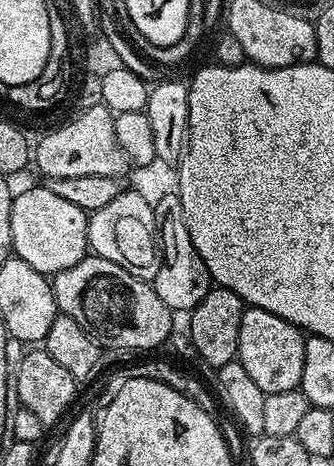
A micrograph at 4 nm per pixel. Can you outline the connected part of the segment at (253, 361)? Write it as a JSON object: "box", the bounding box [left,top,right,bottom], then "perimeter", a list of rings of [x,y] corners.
{"box":[236,307,305,393],"perimeter":[[[253,307],[243,308],[236,360],[242,364],[244,371],[248,371],[260,391],[275,393],[299,388],[304,370],[305,343],[303,330],[280,319],[280,315]]]}

